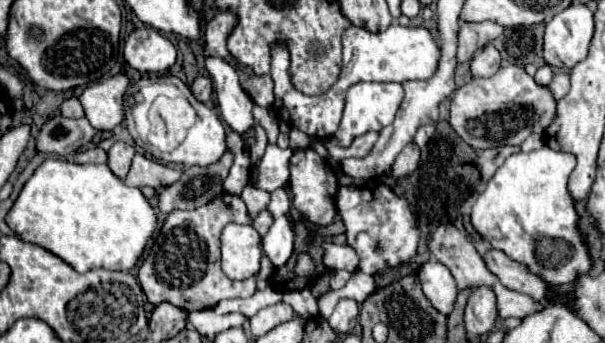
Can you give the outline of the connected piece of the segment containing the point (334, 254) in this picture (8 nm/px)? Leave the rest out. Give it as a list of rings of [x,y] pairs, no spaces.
[[[327,243],[327,245],[325,245],[323,263],[325,263],[329,269],[347,269],[347,271],[355,271],[359,259],[357,259],[357,253],[355,253],[353,247]]]

